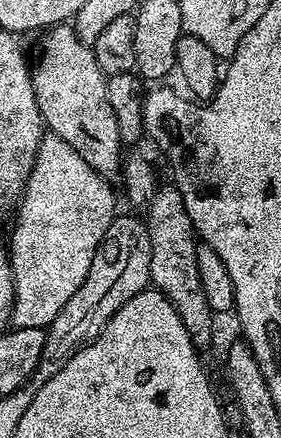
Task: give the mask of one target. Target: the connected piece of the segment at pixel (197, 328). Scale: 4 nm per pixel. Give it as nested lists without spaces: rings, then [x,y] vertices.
[[[142,157],[125,158],[124,164],[120,170],[120,182],[126,188],[126,197],[136,204],[142,205],[146,201],[146,219],[144,215],[144,226],[148,229],[148,235],[151,237],[151,273],[150,280],[153,288],[165,295],[172,303],[172,307],[176,307],[176,311],[180,315],[180,319],[184,323],[184,327],[190,329],[190,335],[194,338],[195,346],[203,347],[210,341],[210,336],[214,333],[214,321],[216,314],[208,307],[208,299],[204,299],[204,287],[200,287],[200,271],[196,267],[196,234],[194,232],[194,224],[188,219],[188,211],[184,207],[184,199],[180,195],[180,191],[173,184],[167,183],[158,189],[158,177],[154,174],[154,169]]]

